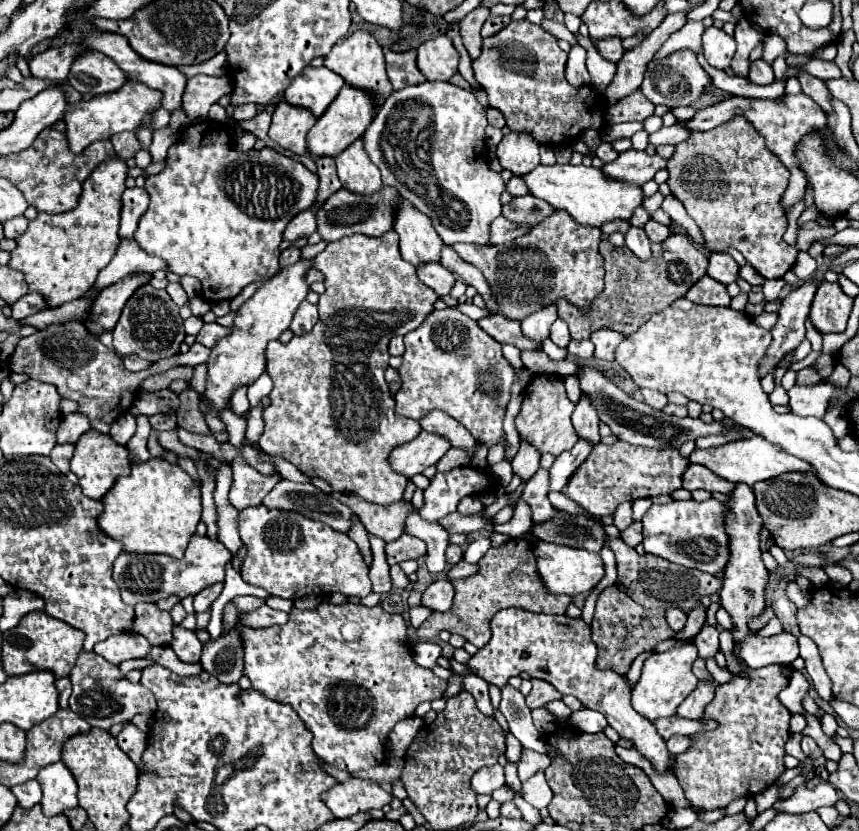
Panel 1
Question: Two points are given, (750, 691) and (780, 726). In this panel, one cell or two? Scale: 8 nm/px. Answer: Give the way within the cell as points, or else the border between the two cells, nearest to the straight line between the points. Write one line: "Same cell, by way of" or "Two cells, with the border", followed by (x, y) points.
Same cell, by way of (760, 702), (765, 722)

